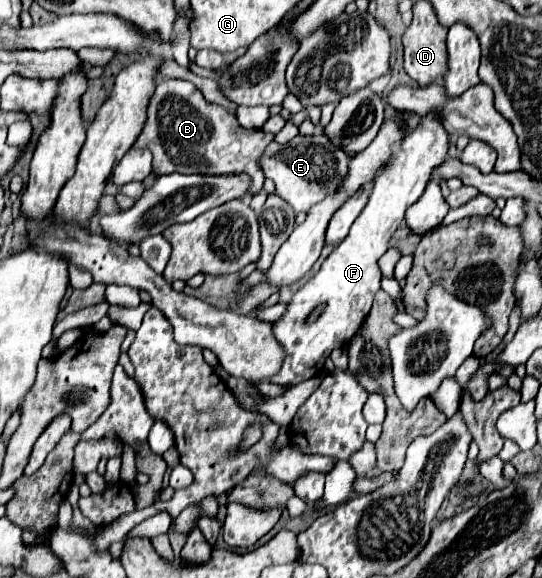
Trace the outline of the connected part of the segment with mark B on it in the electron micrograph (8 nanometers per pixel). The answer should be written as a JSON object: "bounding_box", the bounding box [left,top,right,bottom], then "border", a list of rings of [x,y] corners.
{"bounding_box":[134,79,274,197],"border":[[[166,79],[156,87],[156,93],[148,105],[148,121],[136,139],[134,147],[148,147],[154,155],[152,173],[156,177],[182,173],[182,175],[248,175],[250,187],[248,197],[262,191],[264,175],[258,171],[258,155],[266,149],[266,143],[274,139],[266,131],[246,131],[238,127],[234,113],[218,103],[210,103],[202,93],[188,81]]]}

